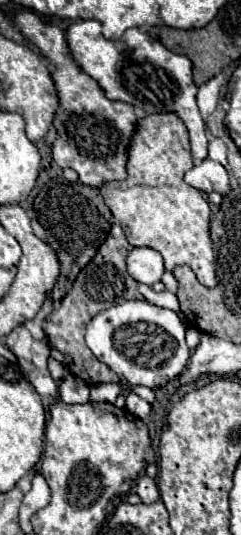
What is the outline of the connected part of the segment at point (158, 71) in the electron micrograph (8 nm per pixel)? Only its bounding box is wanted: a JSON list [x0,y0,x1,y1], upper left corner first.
[66,19,208,161]

